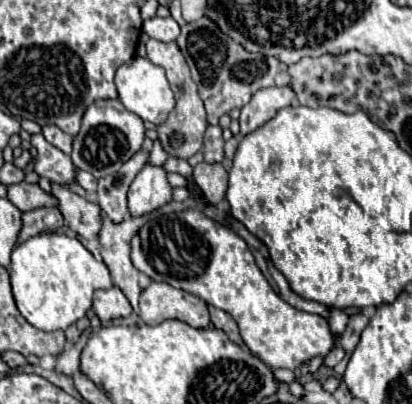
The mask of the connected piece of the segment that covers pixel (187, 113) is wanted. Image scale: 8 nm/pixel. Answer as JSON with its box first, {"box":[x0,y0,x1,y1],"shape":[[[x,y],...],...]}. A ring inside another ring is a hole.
{"box":[146,38,208,158],"shape":[[[150,38],[146,42],[146,50],[148,50],[148,60],[152,60],[154,64],[158,64],[166,70],[170,88],[172,88],[174,98],[176,98],[176,108],[170,112],[170,118],[162,126],[158,126],[158,138],[170,156],[190,158],[192,154],[196,154],[202,148],[202,136],[204,136],[206,126],[208,126],[204,104],[196,92],[196,84],[190,76],[190,68],[188,68],[176,42],[160,42],[160,40]]]}

